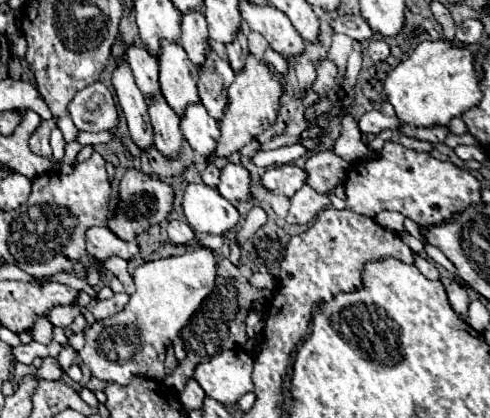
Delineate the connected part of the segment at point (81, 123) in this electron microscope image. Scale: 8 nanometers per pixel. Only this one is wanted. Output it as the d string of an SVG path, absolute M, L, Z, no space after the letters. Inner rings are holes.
M100 81L84 87L82 91L76 93L76 97L70 101L68 105L68 113L74 121L74 125L80 131L90 131L90 133L98 133L98 131L110 131L114 127L118 127L118 109L114 105L114 97L108 91L108 87ZM92 93L102 93L106 103L102 107L98 107L96 111L86 111L84 103L90 99Z

